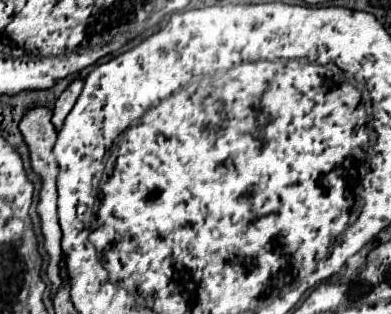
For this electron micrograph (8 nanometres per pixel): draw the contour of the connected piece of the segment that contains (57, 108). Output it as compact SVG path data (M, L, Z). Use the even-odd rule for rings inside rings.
M74 79L74 81L66 87L66 91L58 97L58 101L56 101L56 105L54 105L54 117L52 117L52 123L54 123L56 129L62 127L66 115L68 115L70 109L74 107L74 103L76 103L80 91L82 91L82 85L84 85L82 81L84 81L84 79Z

